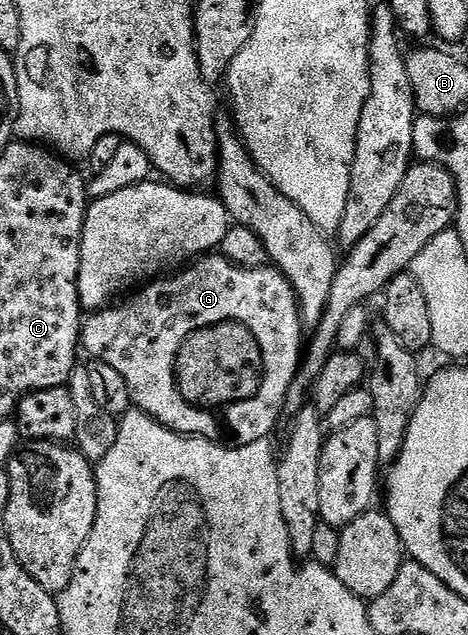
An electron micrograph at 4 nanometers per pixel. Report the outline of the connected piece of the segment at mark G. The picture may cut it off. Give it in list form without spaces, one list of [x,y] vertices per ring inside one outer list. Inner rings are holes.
[[[204,255],[189,265],[192,265],[189,269],[184,269],[173,277],[164,275],[137,288],[131,295],[125,296],[123,300],[111,307],[95,310],[89,316],[92,318],[89,321],[87,318],[83,322],[80,330],[80,344],[83,352],[89,353],[87,356],[91,360],[106,363],[109,367],[114,367],[114,371],[122,374],[122,379],[126,379],[126,387],[130,387],[133,406],[141,409],[146,415],[150,415],[159,425],[165,425],[166,428],[189,437],[205,437],[208,441],[227,443],[232,447],[253,445],[256,441],[265,440],[269,436],[267,433],[275,427],[276,420],[282,417],[284,402],[288,400],[288,389],[292,386],[296,371],[302,364],[302,341],[300,345],[302,311],[296,300],[296,290],[284,278],[284,274],[275,267],[243,269],[241,265],[235,265],[233,261],[227,261],[223,255]]]

